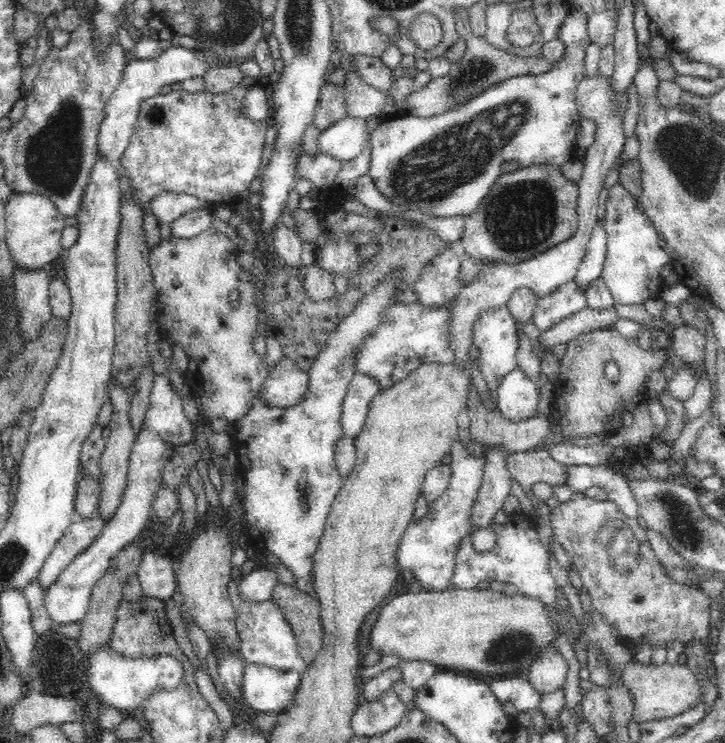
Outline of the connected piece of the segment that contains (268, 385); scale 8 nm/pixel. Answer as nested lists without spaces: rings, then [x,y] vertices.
[[[285,355],[271,368],[268,379],[259,389],[260,401],[270,407],[296,406],[308,390],[308,374]]]

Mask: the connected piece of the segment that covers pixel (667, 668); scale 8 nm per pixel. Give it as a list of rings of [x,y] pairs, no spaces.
[[[630,661],[624,668],[623,679],[630,693],[636,696],[632,714],[632,720],[636,722],[655,721],[682,714],[692,704],[696,706],[696,698],[700,698],[700,683],[696,681],[692,670],[684,664],[652,666]]]

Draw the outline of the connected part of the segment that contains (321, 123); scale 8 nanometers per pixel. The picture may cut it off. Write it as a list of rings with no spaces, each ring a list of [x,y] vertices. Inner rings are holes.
[[[327,82],[320,88],[320,98],[313,111],[313,126],[321,131],[326,130],[345,116],[348,116],[345,90],[340,85]]]

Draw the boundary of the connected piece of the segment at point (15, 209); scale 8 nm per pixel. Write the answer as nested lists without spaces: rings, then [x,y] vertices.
[[[12,193],[5,202],[5,244],[9,256],[16,268],[32,273],[48,269],[52,260],[59,257],[63,250],[61,236],[64,230],[65,216],[52,202],[52,199],[36,193]]]

